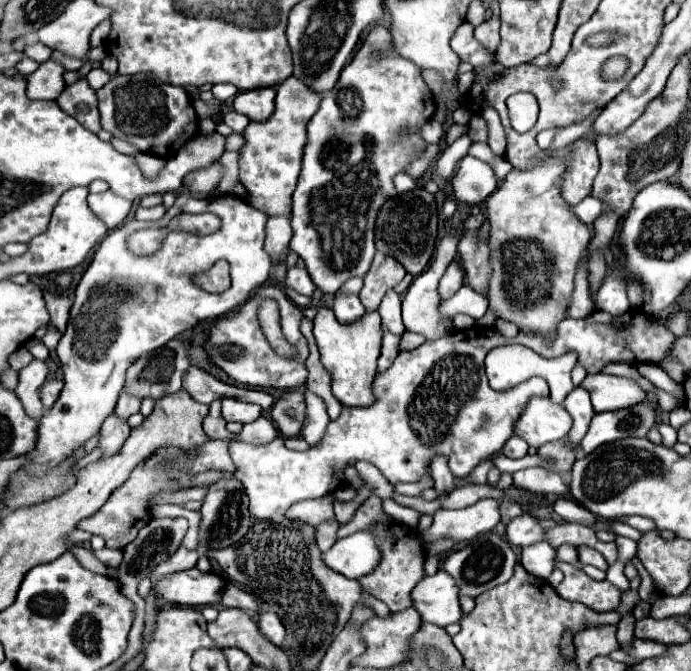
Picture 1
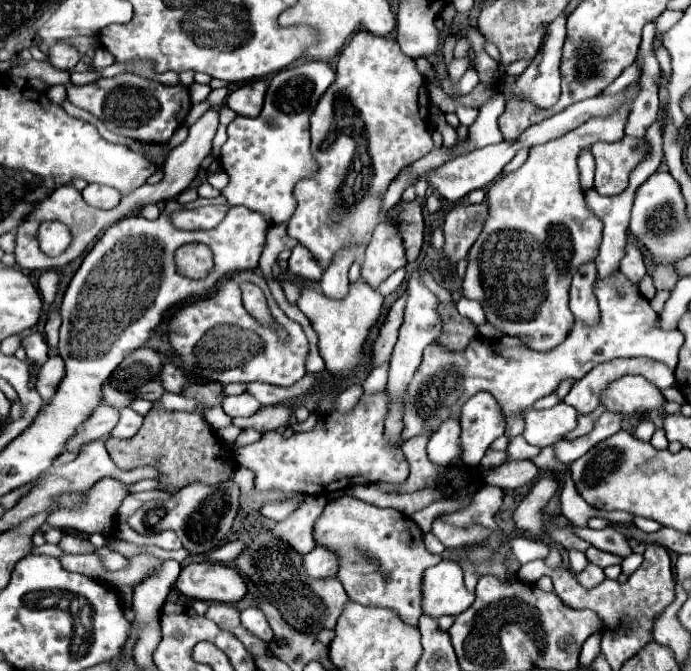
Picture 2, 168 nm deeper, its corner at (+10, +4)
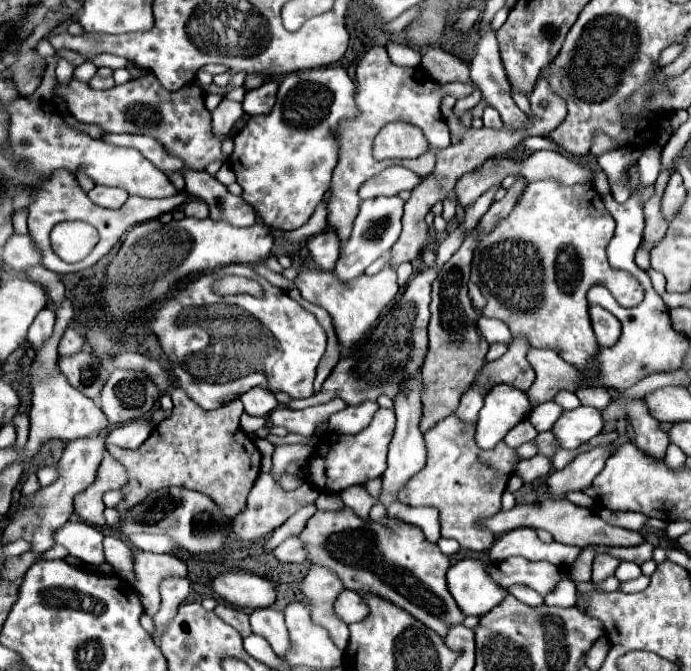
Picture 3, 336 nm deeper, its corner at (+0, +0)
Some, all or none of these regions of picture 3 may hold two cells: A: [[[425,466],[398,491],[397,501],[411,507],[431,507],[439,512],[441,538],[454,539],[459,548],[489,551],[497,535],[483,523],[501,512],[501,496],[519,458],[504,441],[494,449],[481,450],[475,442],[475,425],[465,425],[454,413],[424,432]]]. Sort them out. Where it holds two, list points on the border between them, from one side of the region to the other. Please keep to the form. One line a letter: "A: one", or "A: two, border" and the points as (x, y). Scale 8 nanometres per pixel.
A: one

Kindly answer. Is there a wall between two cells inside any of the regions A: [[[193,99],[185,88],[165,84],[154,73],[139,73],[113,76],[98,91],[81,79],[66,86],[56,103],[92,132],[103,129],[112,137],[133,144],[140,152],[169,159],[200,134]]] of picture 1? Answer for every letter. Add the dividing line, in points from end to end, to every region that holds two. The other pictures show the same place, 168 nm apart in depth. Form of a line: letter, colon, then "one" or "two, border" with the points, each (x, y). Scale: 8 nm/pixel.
A: two, border (97, 91), (96, 101), (101, 128)

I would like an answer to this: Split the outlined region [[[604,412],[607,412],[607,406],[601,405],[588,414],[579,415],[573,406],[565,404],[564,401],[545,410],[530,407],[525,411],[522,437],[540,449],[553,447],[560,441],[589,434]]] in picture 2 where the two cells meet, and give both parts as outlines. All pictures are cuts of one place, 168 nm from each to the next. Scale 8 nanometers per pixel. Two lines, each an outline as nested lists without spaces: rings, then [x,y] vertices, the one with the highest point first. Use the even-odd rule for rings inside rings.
[[[564,401],[545,410],[530,407],[525,411],[525,428],[522,437],[540,449],[553,447],[556,443],[566,440],[567,434],[578,427],[578,422],[579,413]]]
[[[601,405],[588,414],[579,415],[578,427],[572,430],[572,433],[567,434],[567,439],[572,440],[573,438],[589,434],[589,431],[593,430],[596,421],[599,420],[604,412],[607,412],[607,406]]]

